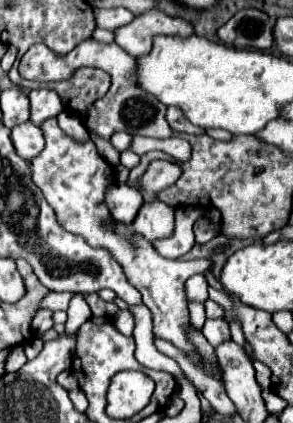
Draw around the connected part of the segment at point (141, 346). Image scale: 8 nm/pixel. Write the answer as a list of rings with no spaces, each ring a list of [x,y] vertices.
[[[142,304],[142,306],[132,306],[128,308],[134,316],[134,340],[136,340],[136,360],[140,364],[144,364],[146,368],[154,368],[154,370],[164,370],[170,372],[172,376],[178,376],[180,366],[168,358],[166,354],[158,352],[154,346],[154,334],[152,334],[152,316],[150,310]]]

